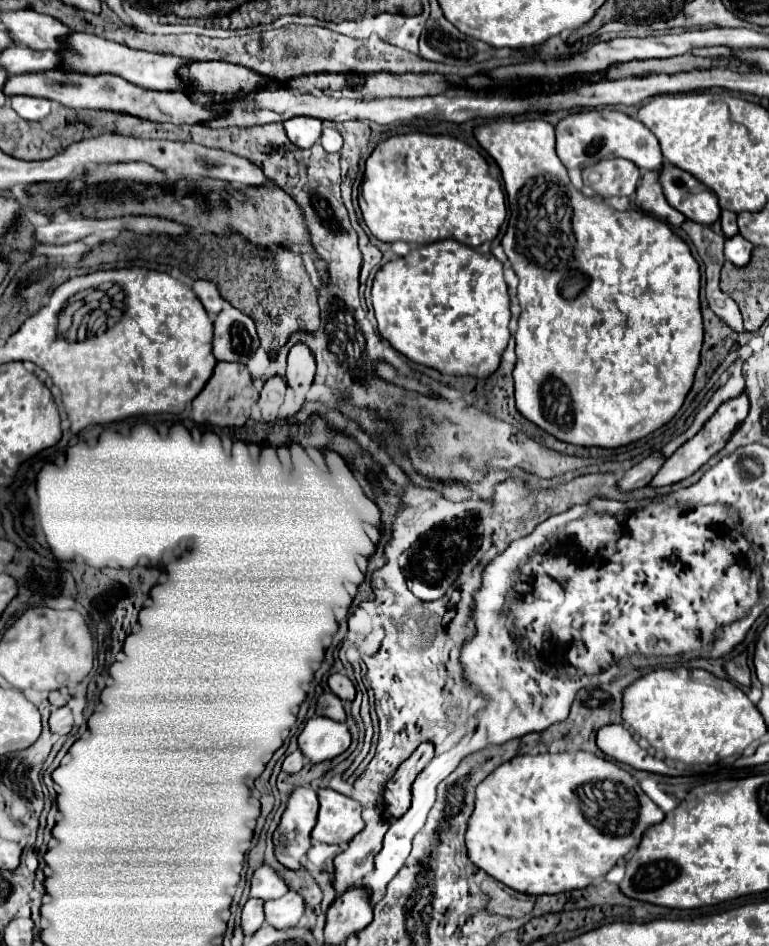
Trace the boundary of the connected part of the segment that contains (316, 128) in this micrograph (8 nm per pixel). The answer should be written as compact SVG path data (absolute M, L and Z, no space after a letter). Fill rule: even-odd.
M293 117L283 123L289 141L301 149L309 149L321 137L321 121L315 117Z

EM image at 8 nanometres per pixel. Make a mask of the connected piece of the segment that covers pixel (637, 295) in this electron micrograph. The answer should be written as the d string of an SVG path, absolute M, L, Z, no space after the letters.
M541 117L499 119L489 125L477 127L475 137L479 145L497 161L503 183L505 183L509 209L511 209L509 229L501 245L515 275L519 277L517 299L519 299L519 305L523 307L519 315L519 323L517 323L517 333L515 333L517 363L513 369L513 379L515 379L517 409L523 413L525 419L533 421L537 427L573 445L621 447L631 441L643 439L645 435L665 425L679 411L679 407L685 401L685 395L689 393L693 385L695 371L699 365L699 353L701 353L701 343L703 343L703 319L701 319L701 309L699 309L699 265L695 257L691 255L689 245L679 235L675 235L667 227L667 223L663 223L661 219L653 215L647 215L637 209L617 211L605 201L599 201L595 197L585 197L581 191L577 191L573 183L569 181L565 165L559 161L555 153L555 129L545 119Z

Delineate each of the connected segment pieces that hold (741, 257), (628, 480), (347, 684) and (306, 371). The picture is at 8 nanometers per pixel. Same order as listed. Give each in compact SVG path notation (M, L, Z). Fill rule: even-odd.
M741 235L729 237L725 241L725 257L735 265L747 265L751 259L751 249L753 249L753 245Z
M661 451L651 453L649 457L645 457L641 463L633 465L619 481L621 489L637 489L637 487L645 487L651 483L651 479L657 475L657 471L661 469L665 457Z
M333 673L329 677L329 687L343 701L353 701L355 699L355 687L353 687L351 679L345 677L345 675L341 675L341 673Z
M297 343L291 347L289 355L287 355L287 385L295 391L295 399L299 405L303 405L305 395L315 379L315 357L311 353L311 349L305 343Z

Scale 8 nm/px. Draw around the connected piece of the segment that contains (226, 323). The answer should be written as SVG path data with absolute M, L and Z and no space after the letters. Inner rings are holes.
M227 303L215 317L213 325L213 355L219 361L247 363L251 355L259 349L259 337L253 319L233 305Z

